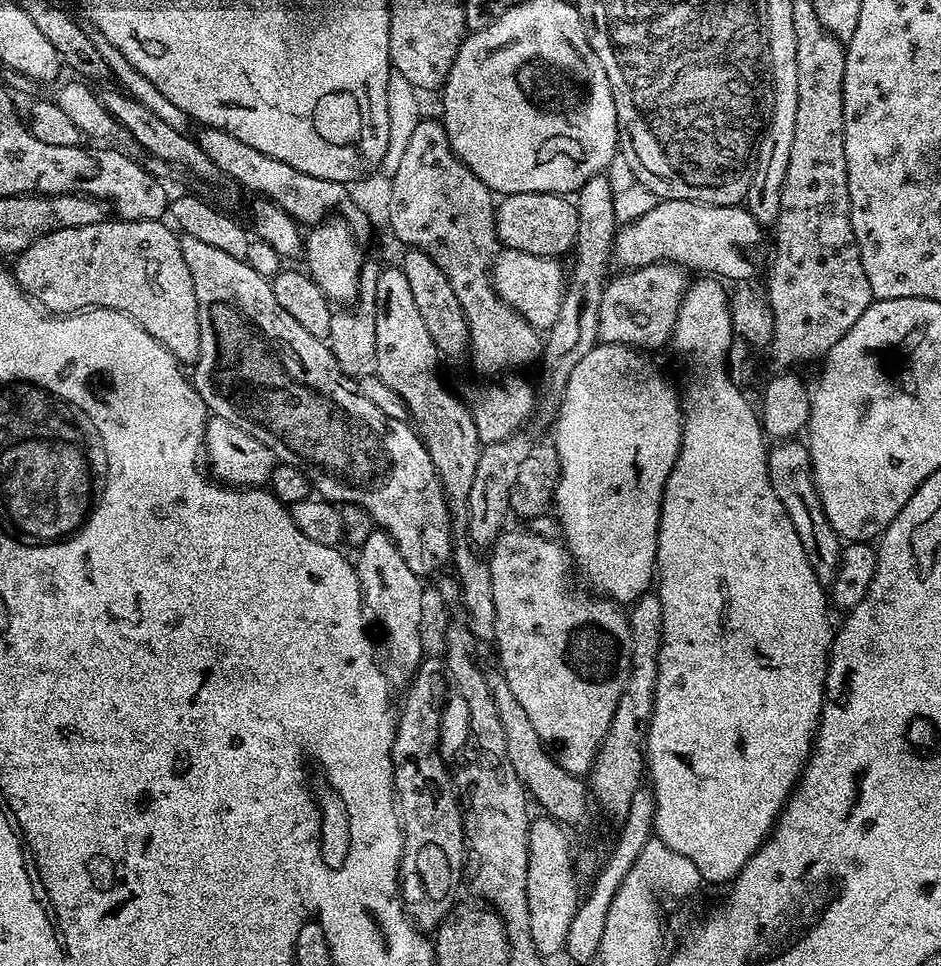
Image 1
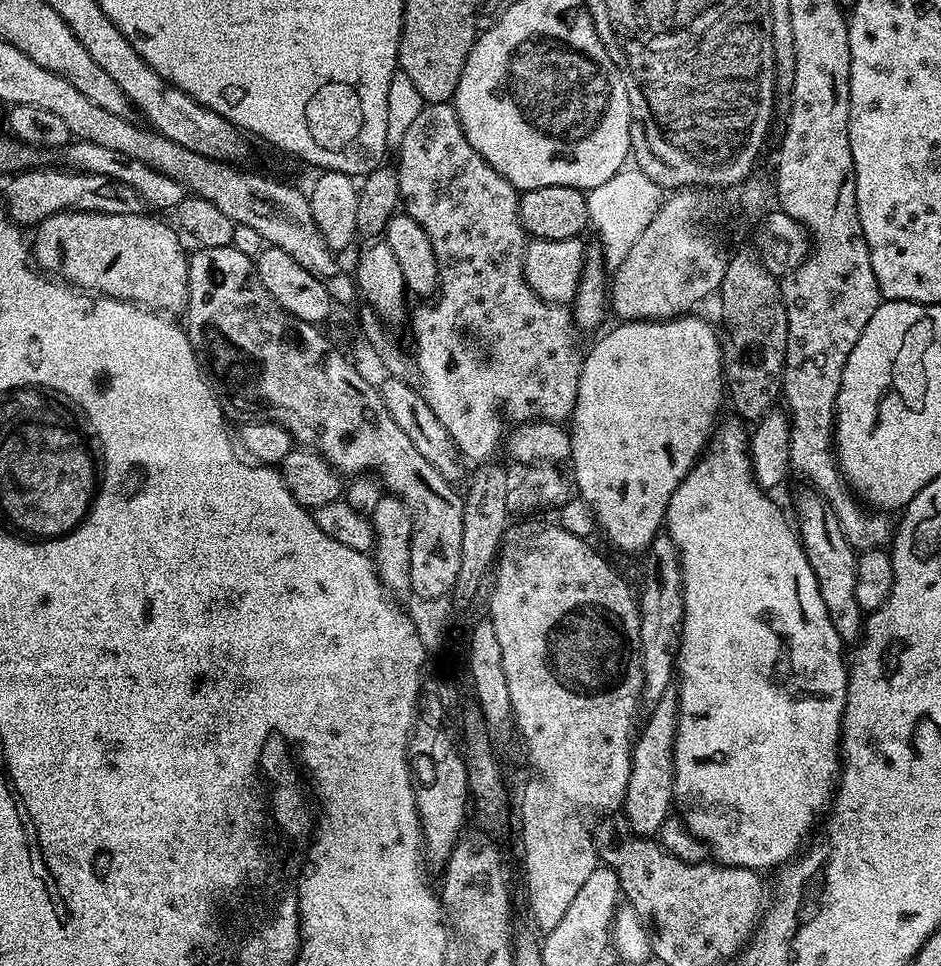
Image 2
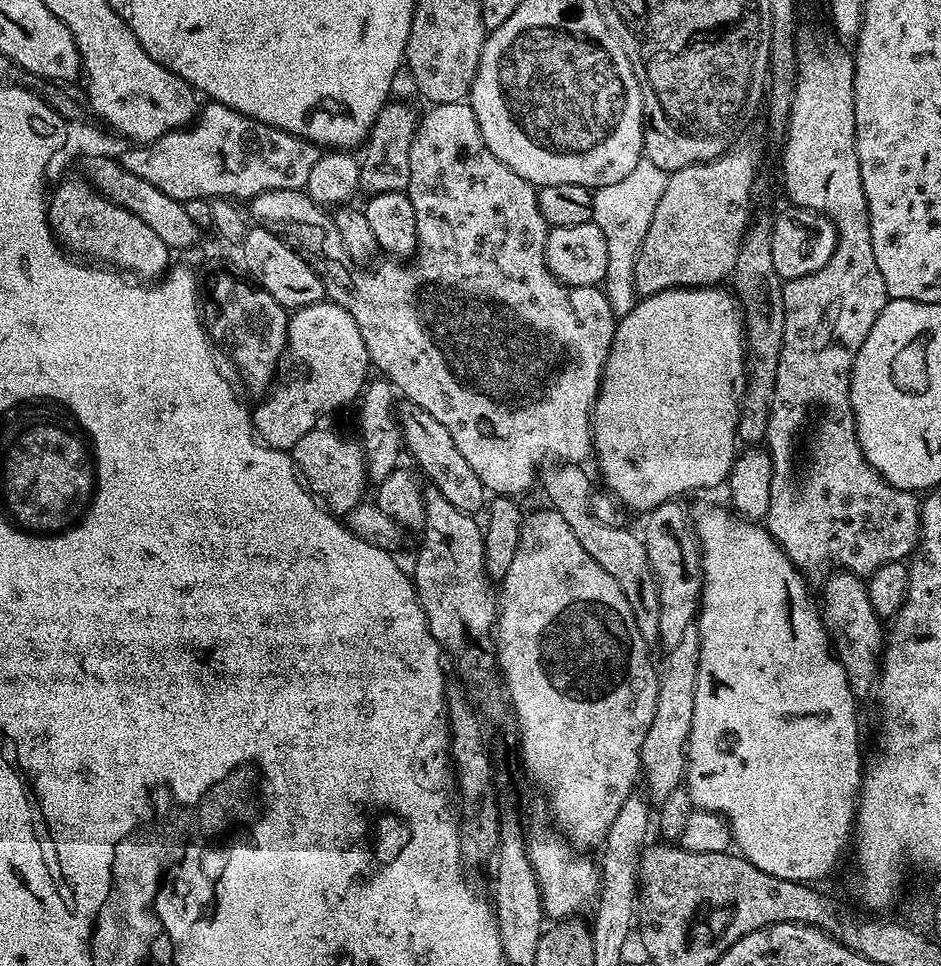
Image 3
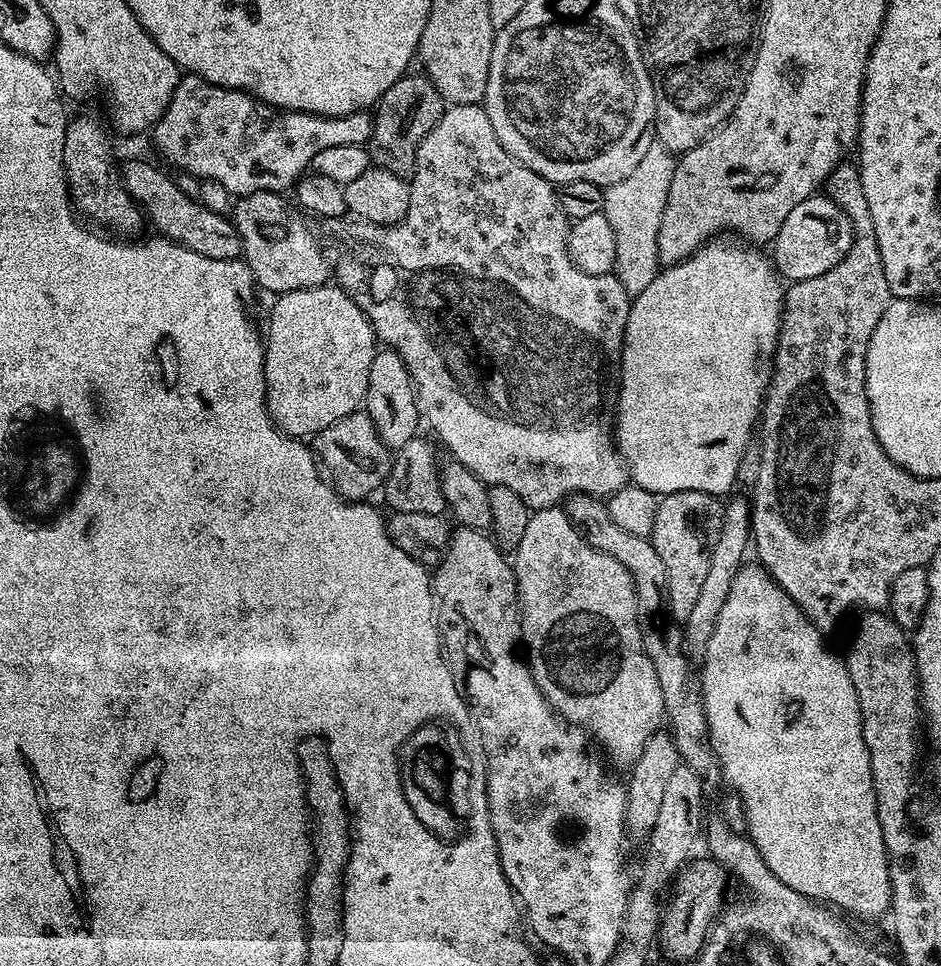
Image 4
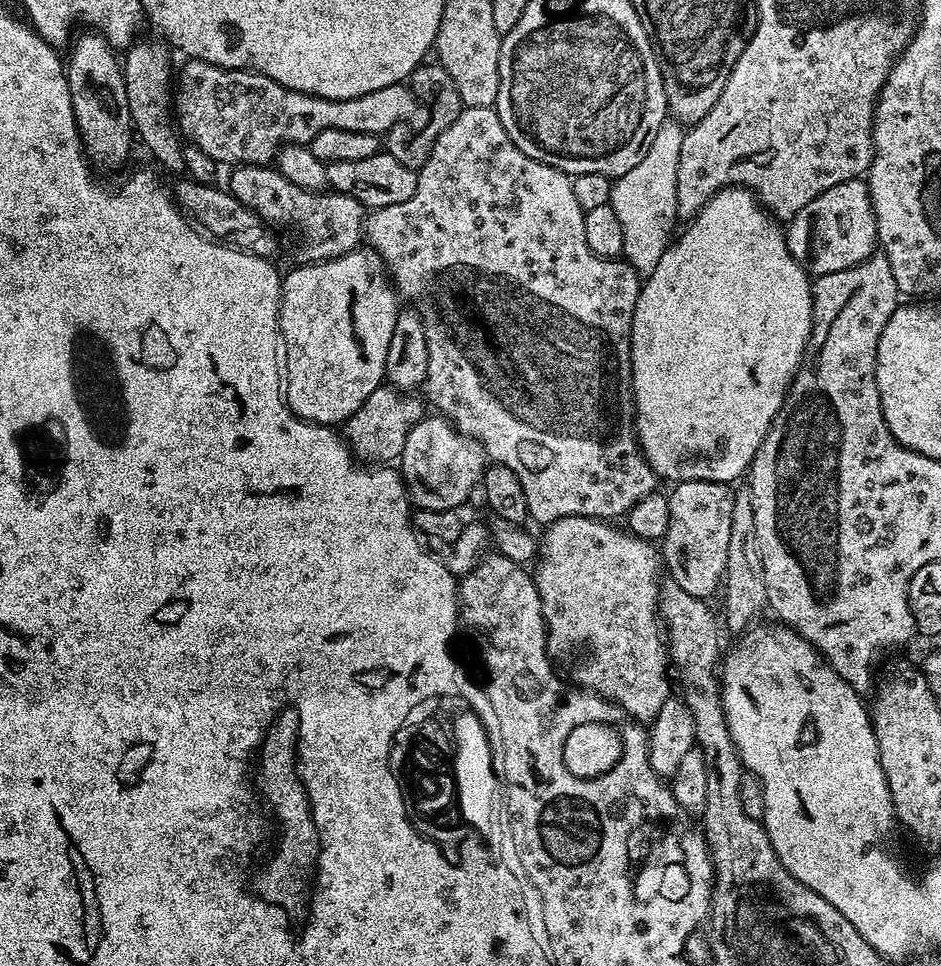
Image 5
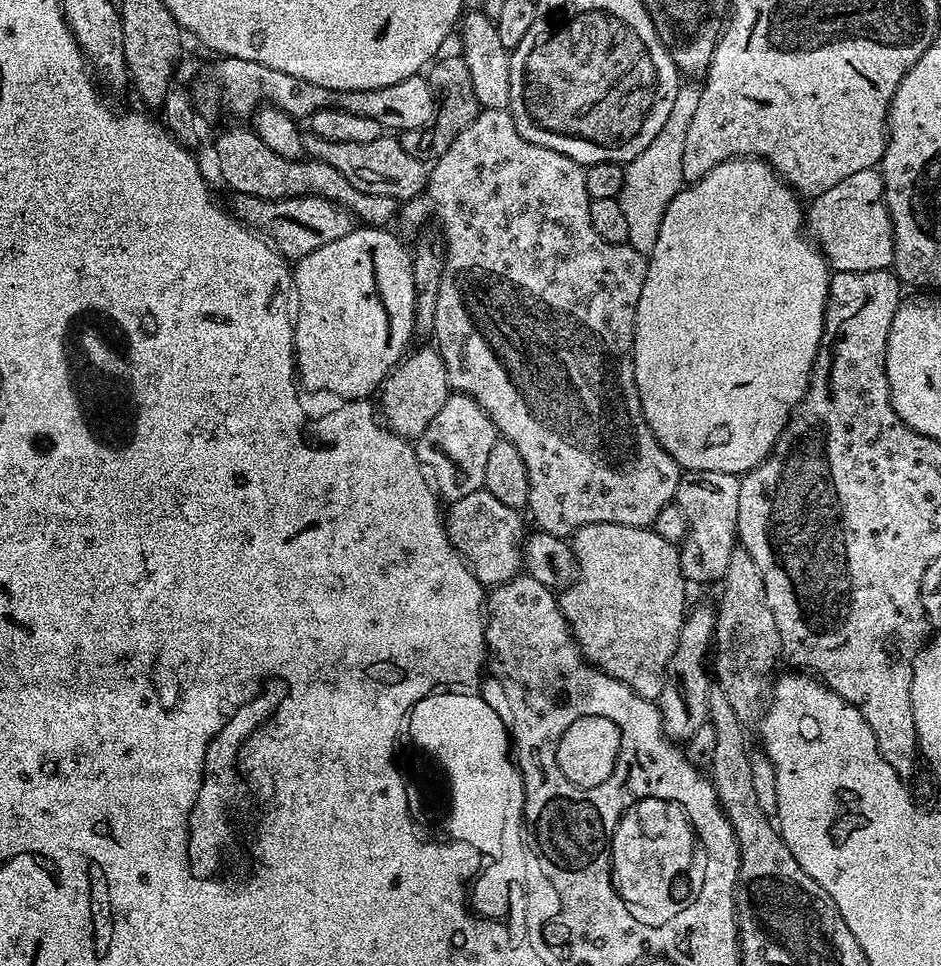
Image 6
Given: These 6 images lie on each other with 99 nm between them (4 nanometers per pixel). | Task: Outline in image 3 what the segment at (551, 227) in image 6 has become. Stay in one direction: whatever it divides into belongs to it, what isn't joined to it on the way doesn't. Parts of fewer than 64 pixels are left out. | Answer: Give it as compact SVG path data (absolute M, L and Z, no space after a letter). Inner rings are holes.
M461 102L458 104L434 104L427 109L429 112L419 117L419 124L416 133L413 136L413 144L410 146L410 180L407 188L408 197L411 200L411 205L414 206L415 222L418 225L418 247L414 255L405 262L400 268L388 268L388 272L384 272L384 284L376 284L376 280L372 280L372 276L367 272L365 276L360 276L360 266L354 266L353 261L349 259L347 250L344 248L342 234L339 233L339 228L336 225L335 219L331 215L328 216L321 205L315 204L308 196L307 191L301 190L266 190L262 194L253 196L250 201L252 207L252 216L259 227L270 230L275 236L284 236L286 233L287 239L290 241L294 251L300 255L305 262L310 265L313 270L323 279L324 295L329 301L338 306L342 306L342 310L346 310L354 318L354 322L358 322L358 334L362 334L362 342L366 342L366 350L368 351L368 359L371 367L376 368L381 377L391 382L393 388L407 403L417 404L422 406L422 410L426 410L426 414L431 414L432 417L438 418L438 422L442 422L442 426L446 426L446 430L450 430L450 438L454 438L454 446L458 446L462 458L466 458L467 464L474 469L474 474L478 474L478 478L484 484L485 489L489 493L499 494L502 496L519 497L519 492L524 492L531 486L532 480L537 479L538 469L549 460L552 462L567 462L569 464L580 464L584 459L593 455L592 450L592 407L596 401L596 395L600 392L600 380L604 377L604 367L606 366L606 358L612 349L614 342L614 334L618 318L614 314L614 310L610 310L610 302L606 298L603 287L595 288L570 288L564 284L557 276L553 276L552 272L546 266L546 258L544 251L546 250L546 242L550 225L542 218L542 210L538 206L538 198L536 197L537 189L530 182L526 182L526 178L522 178L518 174L514 174L514 170L510 170L510 166L506 166L498 158L494 158L494 154L490 154L490 150L486 146L486 142L482 138L482 134L478 130L478 118L474 118L474 110L471 103Z

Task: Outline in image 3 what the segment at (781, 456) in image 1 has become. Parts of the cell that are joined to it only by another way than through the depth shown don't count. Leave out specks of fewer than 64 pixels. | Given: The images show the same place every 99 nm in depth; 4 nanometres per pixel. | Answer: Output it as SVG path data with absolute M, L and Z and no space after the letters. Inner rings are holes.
M836 570L823 581L824 604L822 600L822 615L824 628L832 642L832 650L840 659L841 666L846 670L846 678L852 687L852 693L857 698L873 695L880 679L882 653L886 643L886 628L882 618L870 606L868 585L861 577L852 572Z

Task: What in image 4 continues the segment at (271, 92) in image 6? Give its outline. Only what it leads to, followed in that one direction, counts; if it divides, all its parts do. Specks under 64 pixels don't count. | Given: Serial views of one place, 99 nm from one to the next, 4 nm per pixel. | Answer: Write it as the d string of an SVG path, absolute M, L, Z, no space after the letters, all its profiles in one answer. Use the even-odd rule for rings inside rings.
M184 74L150 137L162 159L197 176L197 181L220 182L233 197L255 192L284 194L287 188L295 189L301 176L311 169L318 150L326 150L326 146L367 145L373 117L368 110L345 116L289 112L237 88L223 88L201 76Z

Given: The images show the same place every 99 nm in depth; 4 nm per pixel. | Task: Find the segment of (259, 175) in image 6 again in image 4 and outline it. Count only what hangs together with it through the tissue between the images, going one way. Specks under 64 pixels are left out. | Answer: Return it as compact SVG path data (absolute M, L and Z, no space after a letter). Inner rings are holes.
M255 192L249 196L241 196L235 201L234 223L244 247L242 259L252 272L253 281L259 287L261 284L266 291L272 292L271 294L325 287L330 280L329 257L328 260L324 257L311 226L304 221L305 213L291 203L288 205L284 199L285 197L279 192Z

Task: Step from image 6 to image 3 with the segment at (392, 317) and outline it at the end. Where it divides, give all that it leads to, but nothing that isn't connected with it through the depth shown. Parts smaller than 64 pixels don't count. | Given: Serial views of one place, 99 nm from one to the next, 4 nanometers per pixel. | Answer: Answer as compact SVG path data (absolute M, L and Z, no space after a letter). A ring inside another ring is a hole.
M331 302L311 304L305 308L297 308L288 318L288 347L287 355L292 356L294 363L300 367L300 373L275 385L263 397L264 400L257 408L251 409L252 426L257 436L270 448L292 449L310 429L321 423L320 412L328 412L331 408L340 408L357 399L366 387L370 376L370 361L366 342L362 342L362 334L358 334L358 322L342 306Z

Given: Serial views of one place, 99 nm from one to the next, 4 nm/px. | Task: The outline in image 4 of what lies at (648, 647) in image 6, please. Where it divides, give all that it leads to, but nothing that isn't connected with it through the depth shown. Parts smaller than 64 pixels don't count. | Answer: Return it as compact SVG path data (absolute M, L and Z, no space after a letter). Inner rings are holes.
M557 506L538 508L529 515L526 534L522 534L522 542L514 550L514 567L520 595L522 648L538 690L542 690L550 706L568 723L590 730L595 739L597 736L614 763L635 764L642 746L661 727L665 714L654 662L650 662L642 646L636 591L626 566L618 558L610 558L610 554L590 546L588 539L573 526L567 511Z

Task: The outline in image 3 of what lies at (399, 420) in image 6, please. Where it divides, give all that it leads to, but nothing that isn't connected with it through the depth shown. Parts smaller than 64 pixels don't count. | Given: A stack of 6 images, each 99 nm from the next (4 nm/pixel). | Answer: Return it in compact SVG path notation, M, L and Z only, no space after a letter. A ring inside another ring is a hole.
M317 426L290 449L296 471L305 485L322 501L325 508L333 514L347 514L364 499L364 487L369 487L368 465L364 463L363 447L355 439L343 440L332 428Z

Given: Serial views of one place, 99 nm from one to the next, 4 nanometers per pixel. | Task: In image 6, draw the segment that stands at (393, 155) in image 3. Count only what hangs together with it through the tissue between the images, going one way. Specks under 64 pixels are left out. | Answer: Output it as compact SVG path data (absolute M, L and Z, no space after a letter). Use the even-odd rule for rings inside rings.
M463 55L437 59L427 71L426 78L434 89L434 113L427 126L415 128L399 135L400 145L408 154L425 162L434 162L450 148L458 134L466 130L480 111L477 95L470 79L469 67Z

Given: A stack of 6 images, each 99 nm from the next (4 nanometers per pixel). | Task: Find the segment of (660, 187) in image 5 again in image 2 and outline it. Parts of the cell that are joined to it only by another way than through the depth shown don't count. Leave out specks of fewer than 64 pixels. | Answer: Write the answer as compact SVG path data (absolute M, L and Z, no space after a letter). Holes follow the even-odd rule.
M621 170L610 178L610 182L602 182L602 186L591 189L588 197L588 218L591 231L596 231L598 246L604 254L605 265L609 269L616 269L622 266L626 254L630 254L634 242L638 242L642 230L650 226L654 214L658 214L661 204L666 199L665 189L658 185L646 174L639 170Z

